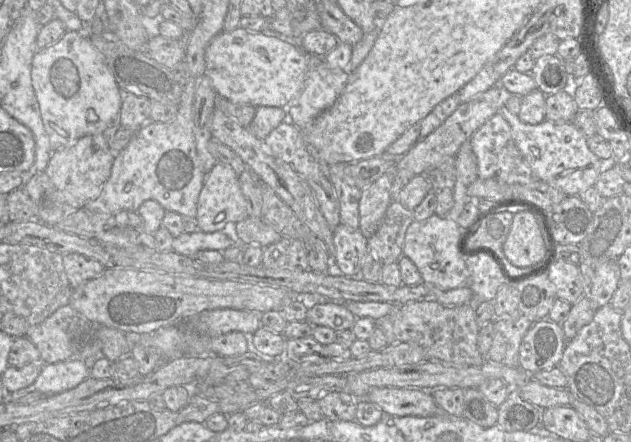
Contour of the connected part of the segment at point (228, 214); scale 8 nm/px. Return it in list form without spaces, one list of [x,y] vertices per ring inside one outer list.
[[[217,162],[206,175],[197,202],[196,221],[201,232],[221,231],[228,222],[245,217],[247,202],[233,168]]]

